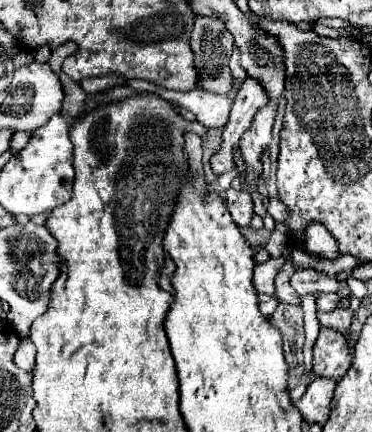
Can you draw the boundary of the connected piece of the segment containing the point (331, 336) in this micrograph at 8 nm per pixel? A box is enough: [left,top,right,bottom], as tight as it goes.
[312,326,352,380]

